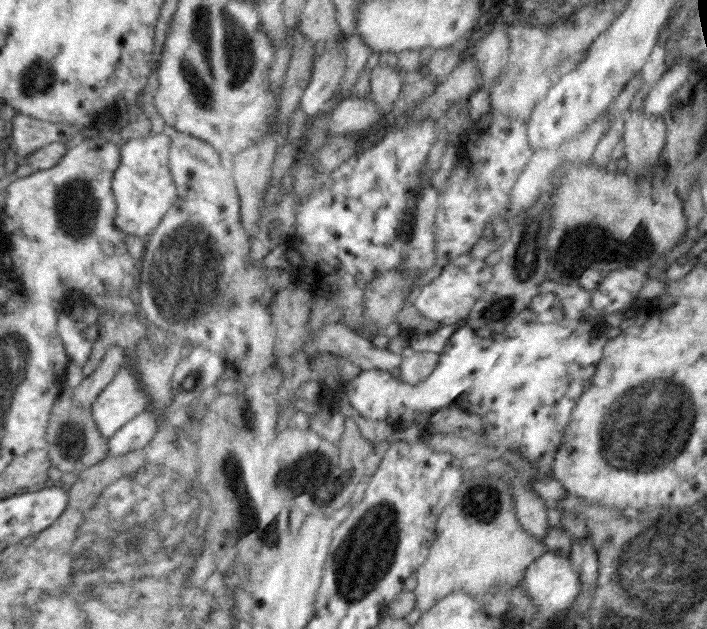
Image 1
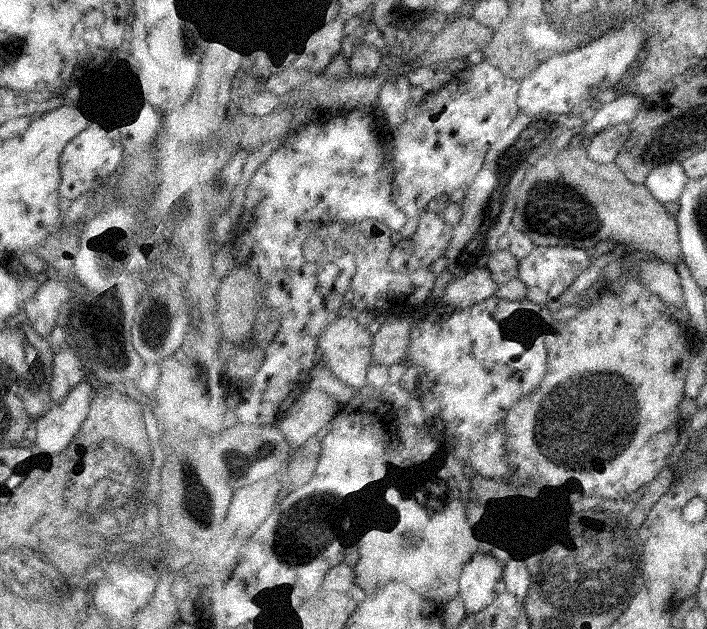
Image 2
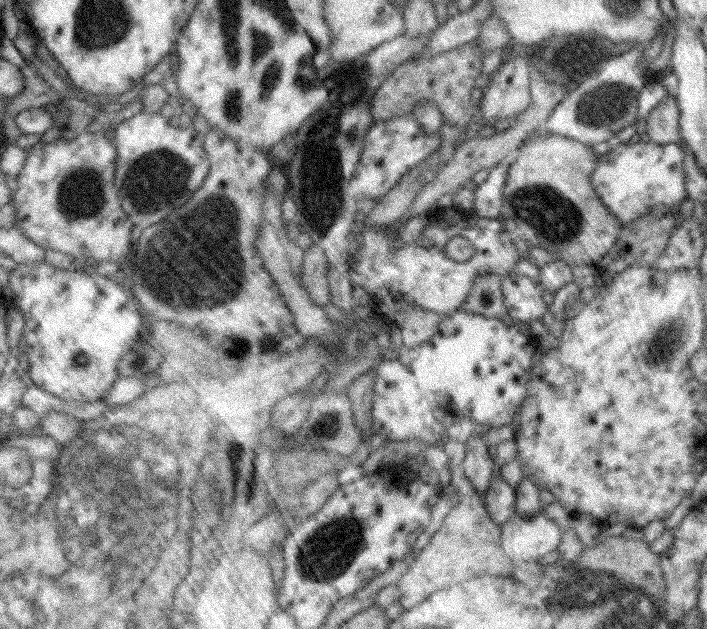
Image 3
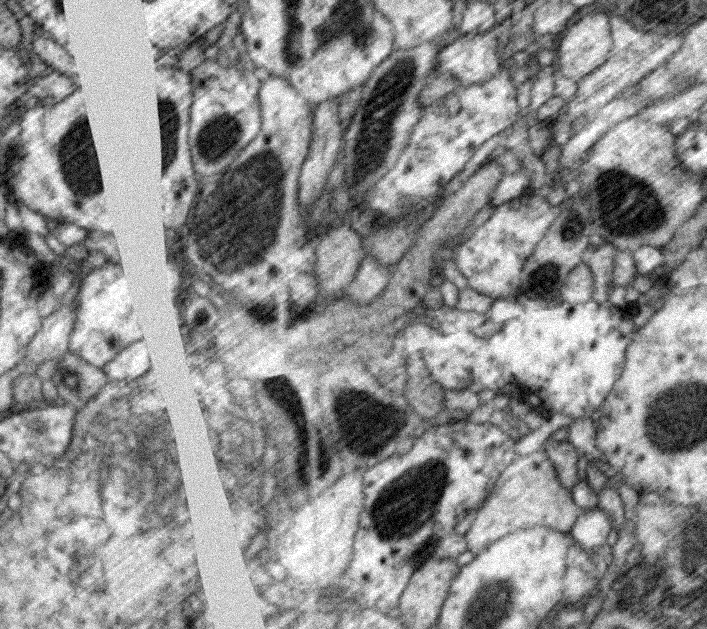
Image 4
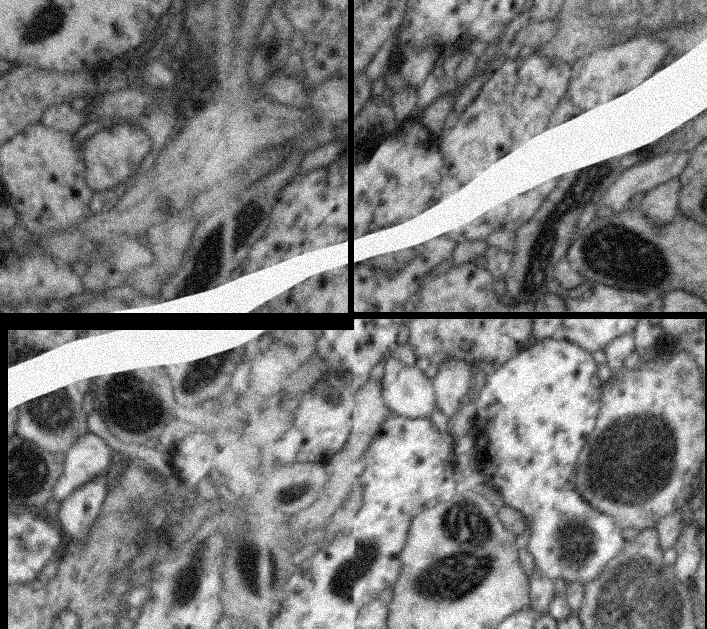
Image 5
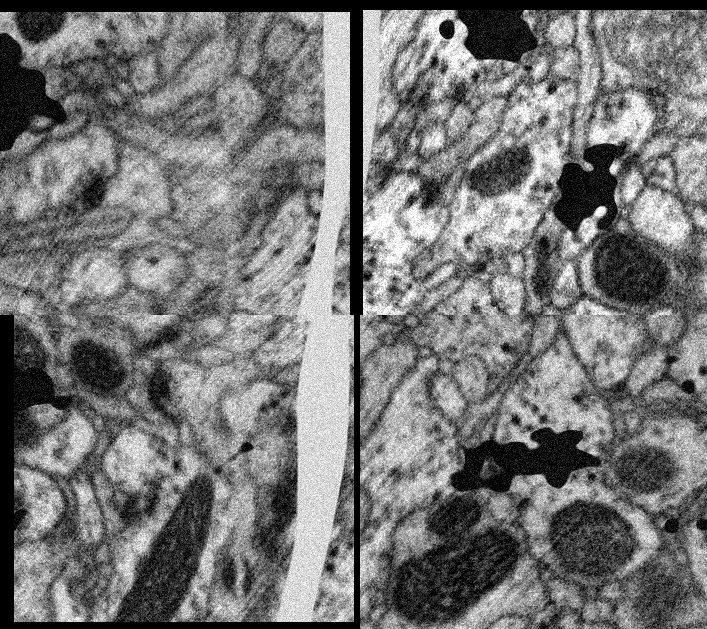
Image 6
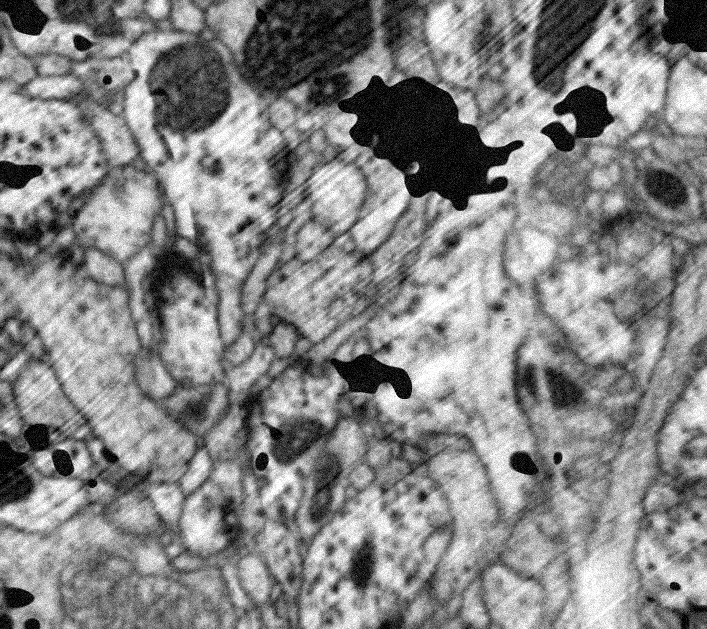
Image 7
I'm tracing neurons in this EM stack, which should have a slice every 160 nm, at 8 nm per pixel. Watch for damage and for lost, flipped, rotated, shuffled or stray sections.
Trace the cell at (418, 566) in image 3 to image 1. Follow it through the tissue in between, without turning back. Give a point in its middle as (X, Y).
(477, 548)

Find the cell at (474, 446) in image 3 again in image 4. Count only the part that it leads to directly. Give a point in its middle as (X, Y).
(566, 460)

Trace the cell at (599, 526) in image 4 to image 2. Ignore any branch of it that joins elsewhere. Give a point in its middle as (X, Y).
(483, 582)

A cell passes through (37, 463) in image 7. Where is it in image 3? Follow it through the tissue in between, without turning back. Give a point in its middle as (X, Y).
(643, 174)

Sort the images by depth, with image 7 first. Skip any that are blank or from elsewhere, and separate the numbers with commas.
7, 6, 5, 2, 1, 4, 3

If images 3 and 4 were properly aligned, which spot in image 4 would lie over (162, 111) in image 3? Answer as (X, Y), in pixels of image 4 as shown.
(225, 67)

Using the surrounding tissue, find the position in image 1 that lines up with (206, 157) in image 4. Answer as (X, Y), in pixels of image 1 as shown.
(139, 223)

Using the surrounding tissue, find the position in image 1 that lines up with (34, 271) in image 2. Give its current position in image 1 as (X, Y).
(102, 308)

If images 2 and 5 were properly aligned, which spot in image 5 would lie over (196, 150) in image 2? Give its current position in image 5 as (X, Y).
(246, 149)

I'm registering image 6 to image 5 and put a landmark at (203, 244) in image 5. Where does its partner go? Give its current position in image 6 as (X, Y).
(201, 265)

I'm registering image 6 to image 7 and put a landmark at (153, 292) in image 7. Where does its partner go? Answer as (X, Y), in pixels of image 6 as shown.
(639, 400)

